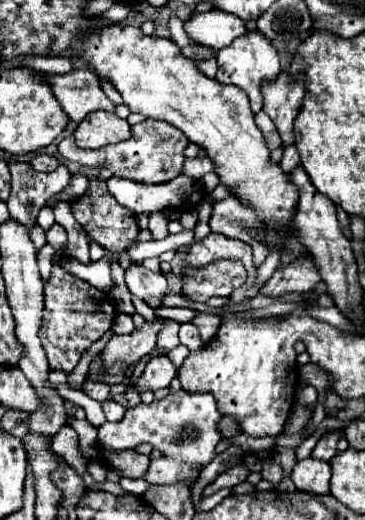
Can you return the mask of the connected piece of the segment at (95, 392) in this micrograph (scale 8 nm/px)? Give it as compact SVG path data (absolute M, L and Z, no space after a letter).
M90 381L84 385L84 393L96 401L106 401L110 397L110 385L106 385L104 381Z

